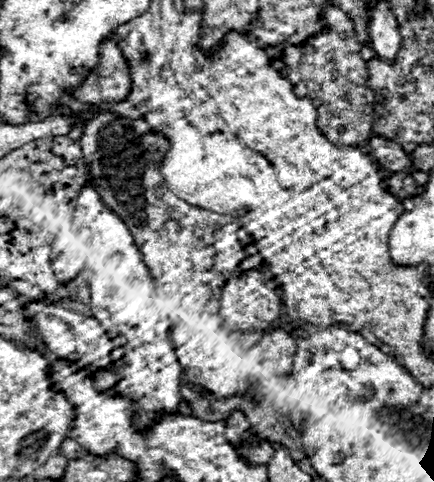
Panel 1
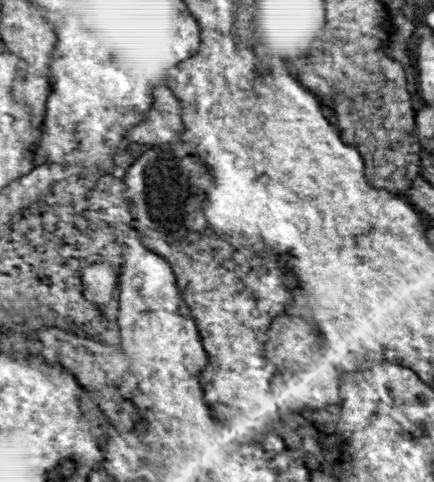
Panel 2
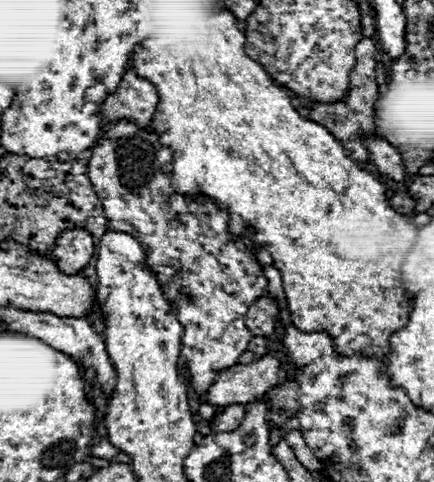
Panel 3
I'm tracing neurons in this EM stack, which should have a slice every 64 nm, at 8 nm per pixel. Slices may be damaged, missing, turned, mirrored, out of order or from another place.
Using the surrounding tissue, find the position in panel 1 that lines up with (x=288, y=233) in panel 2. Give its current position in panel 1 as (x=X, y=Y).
(x=243, y=188)

